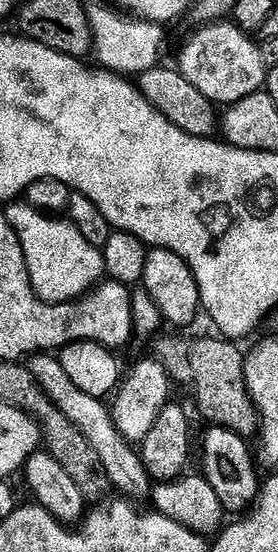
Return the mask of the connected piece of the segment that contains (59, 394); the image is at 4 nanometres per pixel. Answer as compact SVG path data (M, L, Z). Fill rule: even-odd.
M36 353L29 358L28 368L51 403L76 426L80 435L88 439L88 443L92 443L92 451L96 451L111 486L115 490L118 488L122 492L119 494L126 499L138 499L134 497L142 497L145 493L147 496L152 489L148 471L144 467L139 450L118 434L107 402L92 395L84 395L84 391L80 391L80 387L76 387L76 383L68 379L68 371L64 371L61 360L57 356L50 353Z

